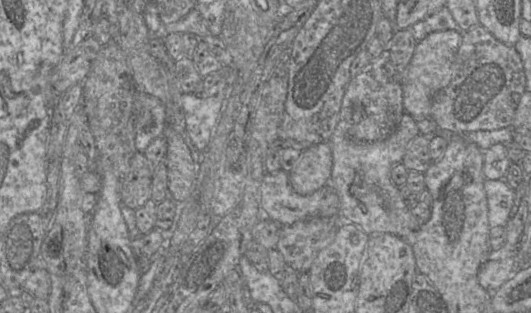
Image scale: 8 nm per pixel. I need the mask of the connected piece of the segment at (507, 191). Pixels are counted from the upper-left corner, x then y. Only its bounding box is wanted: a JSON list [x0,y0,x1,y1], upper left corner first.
[484,179,515,227]

